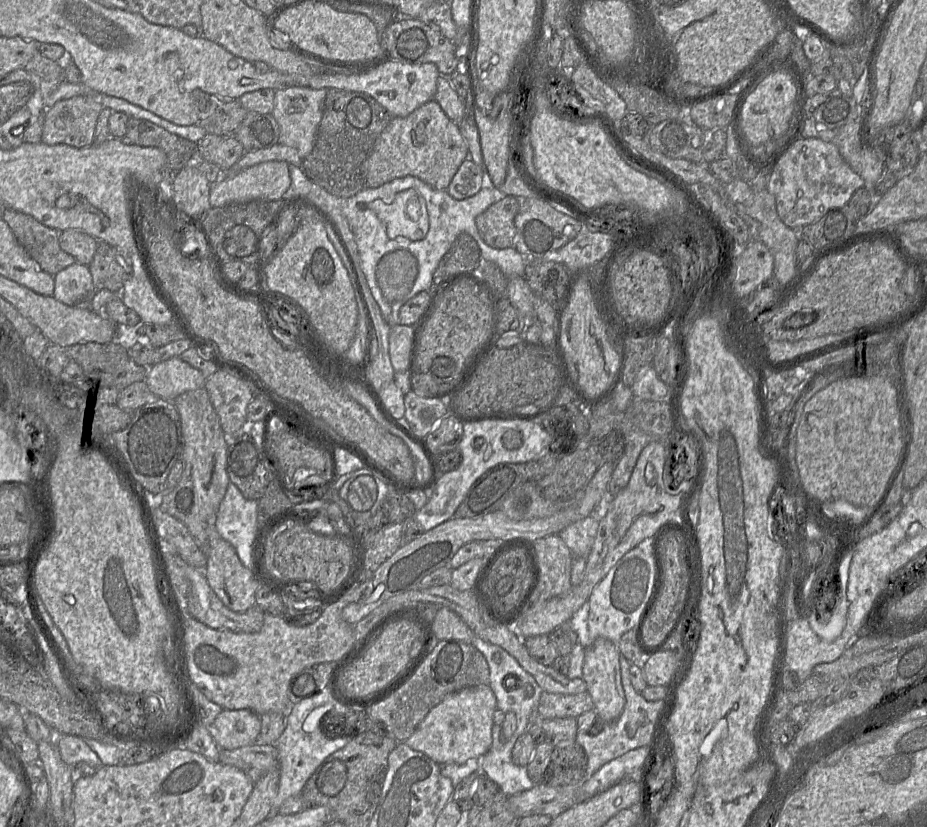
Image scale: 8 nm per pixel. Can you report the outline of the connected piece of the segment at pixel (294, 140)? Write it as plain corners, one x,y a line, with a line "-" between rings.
288,87
275,90
272,116
278,123
280,136
278,143
295,148
303,160
312,151
324,110
327,89
309,87

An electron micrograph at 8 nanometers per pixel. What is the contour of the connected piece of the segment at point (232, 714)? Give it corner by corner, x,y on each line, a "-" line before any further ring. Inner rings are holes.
223,709
209,731
221,749
233,750
257,741
261,731
261,718
249,709

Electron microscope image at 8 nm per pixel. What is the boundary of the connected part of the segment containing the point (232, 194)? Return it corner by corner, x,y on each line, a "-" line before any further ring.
267,161
244,169
233,177
211,183
210,204
223,207
232,203
247,203
256,200
278,200
291,197
289,164
285,161

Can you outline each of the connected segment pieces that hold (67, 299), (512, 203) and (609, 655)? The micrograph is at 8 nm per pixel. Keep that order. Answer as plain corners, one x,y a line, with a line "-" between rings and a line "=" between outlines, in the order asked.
76,262
58,272
54,277
53,297
66,305
87,304
94,293
89,267
=
499,196
498,200
475,218
475,225
484,242
492,248
513,246
516,234
514,219
522,202
529,198
=
597,638
585,648
583,663
583,680
587,685
587,693
593,701
594,710
606,723
615,722
622,715
626,699
621,682
620,653
616,645
608,639

